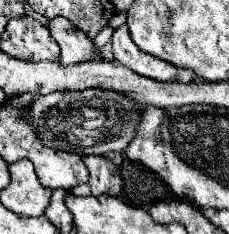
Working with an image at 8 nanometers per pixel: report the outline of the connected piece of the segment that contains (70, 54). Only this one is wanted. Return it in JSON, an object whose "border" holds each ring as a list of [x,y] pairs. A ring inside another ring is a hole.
{"border":[[[65,18],[51,20],[49,22],[49,32],[51,32],[51,36],[57,40],[57,44],[61,48],[59,64],[73,66],[73,64],[103,58],[101,50],[93,44],[93,40],[89,36],[85,36],[85,32],[75,28],[73,22],[69,22]]]}

